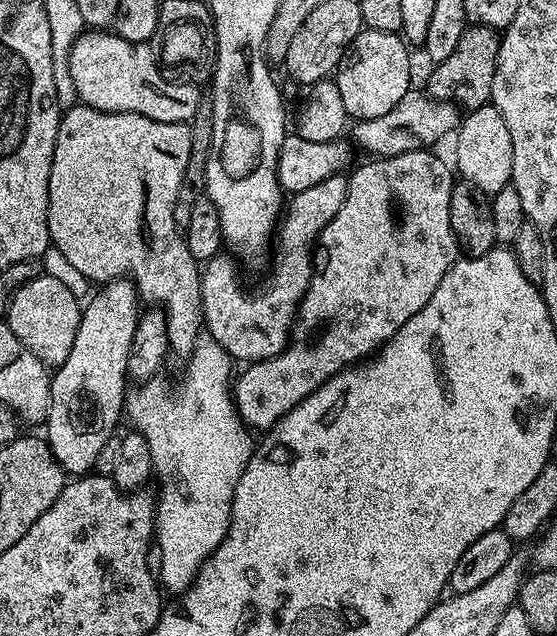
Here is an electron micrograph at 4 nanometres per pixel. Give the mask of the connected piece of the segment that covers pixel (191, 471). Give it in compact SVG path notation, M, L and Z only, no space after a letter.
M201 338L196 344L196 349L192 351L192 355L187 357L186 364L188 369L184 372L184 377L180 380L180 385L177 386L176 392L172 389L172 384L168 380L160 380L161 378L153 378L145 380L139 385L140 388L136 392L136 396L129 395L124 401L124 412L126 420L129 420L131 427L135 431L142 434L142 438L146 438L146 443L150 445L150 458L152 459L152 467L155 475L160 476L160 496L158 492L158 503L156 505L156 527L154 529L154 542L162 548L162 572L159 581L163 587L170 591L180 594L190 587L200 575L200 568L204 564L204 559L213 552L217 546L224 541L230 526L230 514L232 513L232 503L234 502L234 490L238 486L238 482L242 478L242 474L246 470L246 462L250 462L254 451L253 433L250 431L247 424L240 419L236 412L236 402L232 398L232 390L234 387L234 361L228 355L226 350L222 350L222 346L218 346L218 342L211 338Z

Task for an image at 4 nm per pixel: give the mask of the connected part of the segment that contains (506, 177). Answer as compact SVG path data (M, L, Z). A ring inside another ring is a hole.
M489 102L480 108L471 109L463 117L455 133L455 140L456 164L454 163L454 168L463 183L472 184L478 190L489 194L511 185L514 146L510 146L510 130L506 126L506 118L495 104Z

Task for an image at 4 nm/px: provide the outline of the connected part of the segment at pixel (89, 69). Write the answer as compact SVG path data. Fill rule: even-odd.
M88 30L80 35L69 56L70 75L79 103L103 112L142 114L154 118L154 122L188 124L200 109L201 89L169 78L158 63L157 53L148 47L147 43L135 44L108 30Z

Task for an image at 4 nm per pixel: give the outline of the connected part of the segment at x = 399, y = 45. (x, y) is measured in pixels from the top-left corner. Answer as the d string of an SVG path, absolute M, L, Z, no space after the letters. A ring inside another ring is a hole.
M364 28L354 38L354 42L347 48L343 60L340 61L340 67L334 73L334 81L339 93L342 94L342 103L353 121L382 118L382 114L394 110L394 106L402 102L404 95L413 87L412 60L408 57L408 51L409 45L395 32Z

